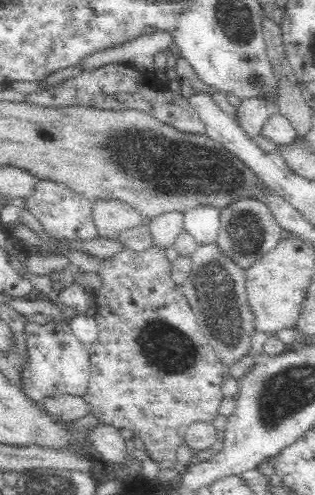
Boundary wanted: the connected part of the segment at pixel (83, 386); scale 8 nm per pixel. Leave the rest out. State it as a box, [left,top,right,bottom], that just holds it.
[22,321,91,402]

